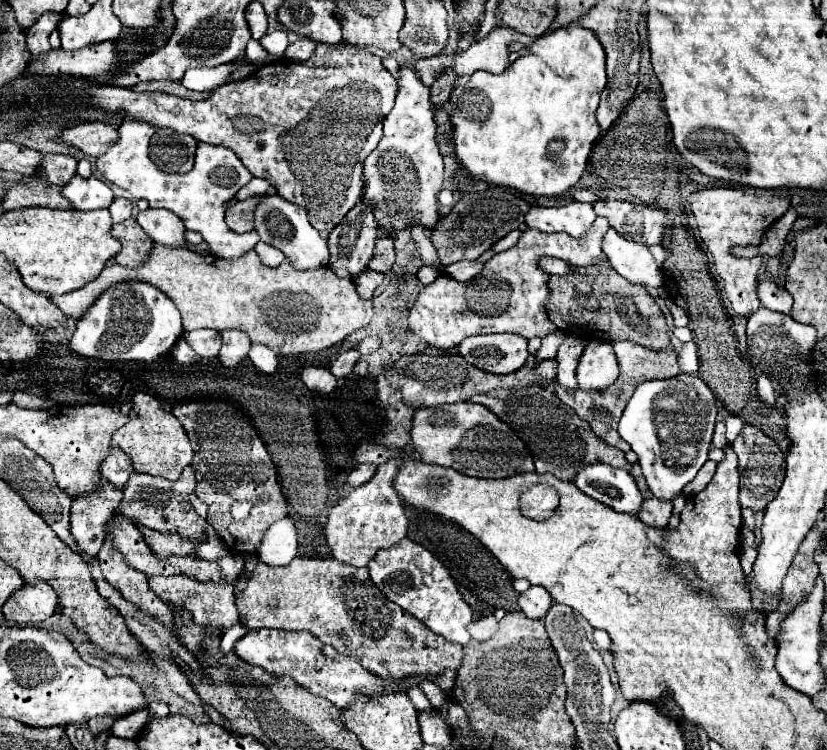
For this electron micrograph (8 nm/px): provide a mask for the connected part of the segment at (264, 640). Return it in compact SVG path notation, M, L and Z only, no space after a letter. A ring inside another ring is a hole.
M259 629L249 631L243 639L237 641L235 653L251 665L259 665L273 675L289 675L297 685L307 689L313 695L321 695L329 699L339 709L347 707L347 703L355 701L357 695L379 695L387 685L385 679L367 673L367 669L359 667L355 657L343 657L331 645L323 645L317 637L307 631L283 631L283 629Z

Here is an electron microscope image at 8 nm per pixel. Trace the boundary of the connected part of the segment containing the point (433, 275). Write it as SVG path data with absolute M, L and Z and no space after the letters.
M425 265L425 267L419 269L419 275L417 275L417 277L419 277L419 281L421 281L423 285L429 285L429 283L433 283L441 273L443 273L443 267L433 267L433 265L427 267L427 265Z

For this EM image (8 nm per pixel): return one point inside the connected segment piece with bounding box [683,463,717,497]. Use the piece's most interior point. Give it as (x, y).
(704, 476)

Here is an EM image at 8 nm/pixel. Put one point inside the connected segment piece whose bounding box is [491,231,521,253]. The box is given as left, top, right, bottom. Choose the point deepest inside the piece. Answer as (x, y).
(513, 237)

